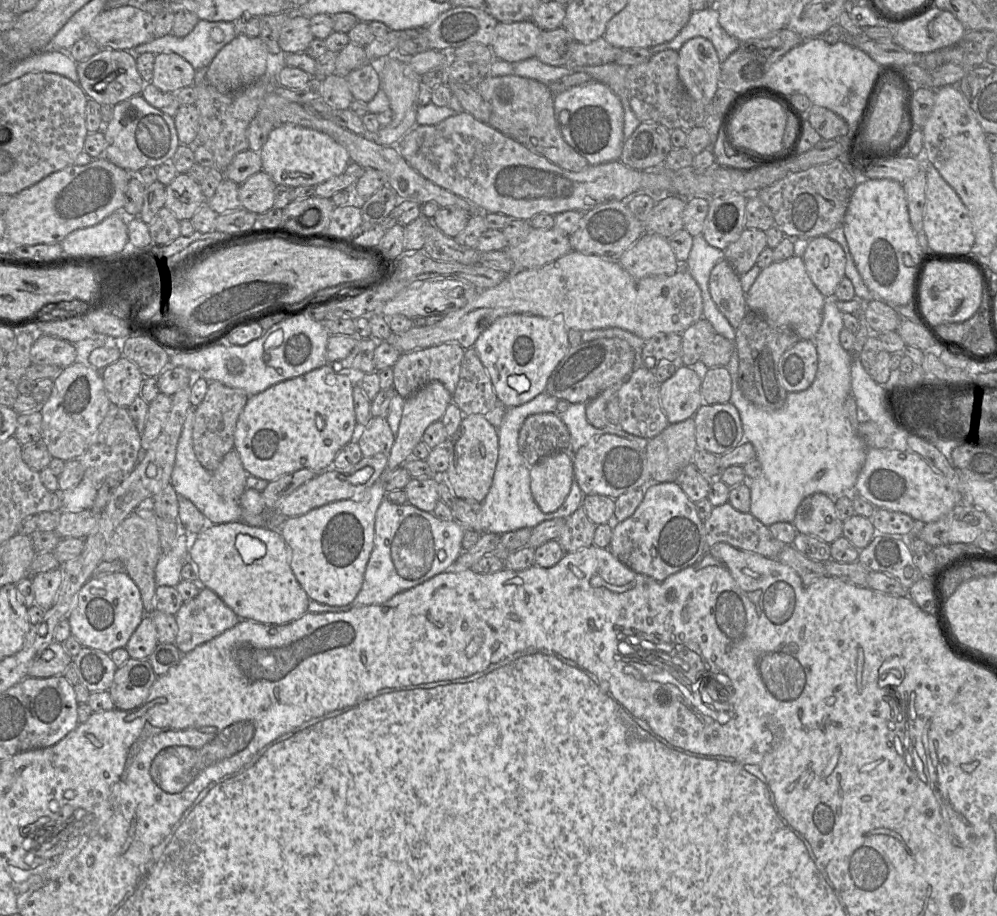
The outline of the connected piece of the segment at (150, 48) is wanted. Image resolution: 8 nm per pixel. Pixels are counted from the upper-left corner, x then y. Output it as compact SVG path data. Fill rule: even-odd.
M199 20L193 30L184 37L176 37L167 34L160 38L141 44L133 49L133 53L141 55L143 53L176 53L188 61L193 68L205 70L215 55L229 42L237 36L234 22L210 22ZM217 28L224 33L223 40L214 41L210 33Z

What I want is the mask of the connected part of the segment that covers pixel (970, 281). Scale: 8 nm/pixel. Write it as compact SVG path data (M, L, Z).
M933 261L927 265L921 284L921 308L928 326L948 326L970 319L981 304L981 282L977 270L970 264Z

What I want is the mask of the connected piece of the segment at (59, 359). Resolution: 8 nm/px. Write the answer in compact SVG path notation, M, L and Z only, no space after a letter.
M37 334L30 349L32 364L56 365L66 368L76 361L74 344L49 335Z

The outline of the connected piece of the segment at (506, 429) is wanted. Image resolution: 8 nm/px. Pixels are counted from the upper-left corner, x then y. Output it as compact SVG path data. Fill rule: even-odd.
M543 392L532 400L515 407L506 409L505 415L497 429L499 451L492 485L481 502L480 528L482 533L504 533L521 528L534 528L543 521L554 518L568 518L582 506L584 493L574 479L564 503L554 512L544 513L534 500L531 491L530 467L520 454L518 448L518 435L525 419L538 413L555 413L559 399Z

